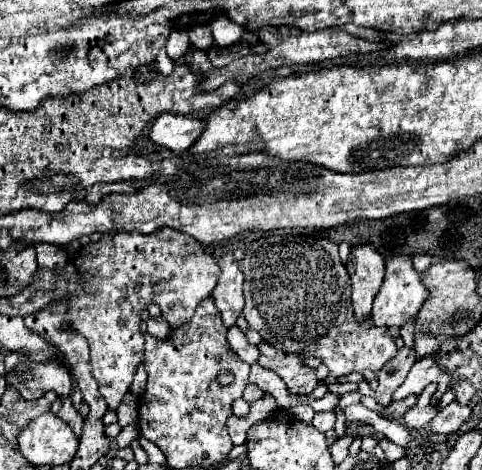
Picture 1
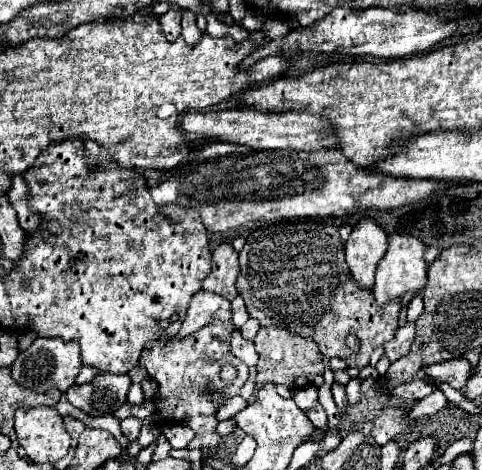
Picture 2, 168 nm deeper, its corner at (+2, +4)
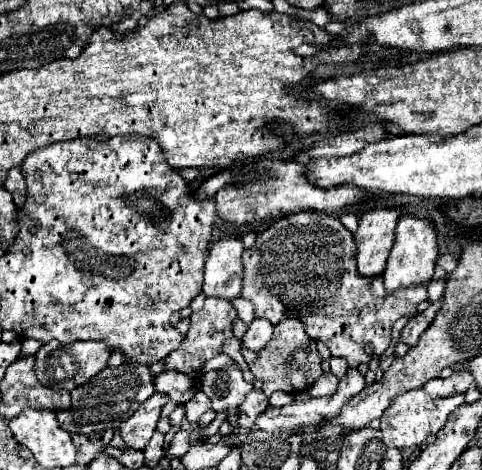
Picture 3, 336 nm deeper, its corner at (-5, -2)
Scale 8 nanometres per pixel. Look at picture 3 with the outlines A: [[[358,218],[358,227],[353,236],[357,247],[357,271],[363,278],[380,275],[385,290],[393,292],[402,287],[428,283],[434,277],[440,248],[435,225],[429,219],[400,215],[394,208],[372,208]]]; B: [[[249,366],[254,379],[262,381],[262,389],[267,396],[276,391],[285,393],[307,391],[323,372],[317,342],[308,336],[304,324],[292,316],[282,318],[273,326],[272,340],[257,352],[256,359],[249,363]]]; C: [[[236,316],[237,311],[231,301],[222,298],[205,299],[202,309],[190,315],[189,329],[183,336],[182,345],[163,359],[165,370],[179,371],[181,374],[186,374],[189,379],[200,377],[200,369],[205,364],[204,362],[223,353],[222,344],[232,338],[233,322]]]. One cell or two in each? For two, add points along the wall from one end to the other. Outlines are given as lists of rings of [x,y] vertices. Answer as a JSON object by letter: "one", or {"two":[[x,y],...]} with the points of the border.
{"A":{"two":[[400,215],[395,224],[393,242],[381,276]]},"B":"one","C":"one"}

